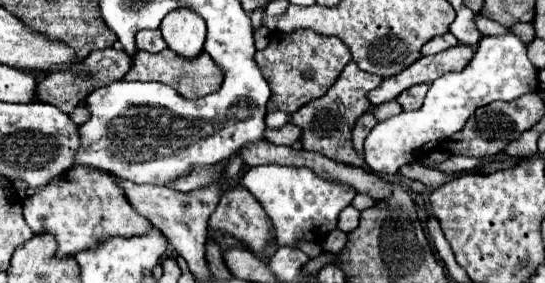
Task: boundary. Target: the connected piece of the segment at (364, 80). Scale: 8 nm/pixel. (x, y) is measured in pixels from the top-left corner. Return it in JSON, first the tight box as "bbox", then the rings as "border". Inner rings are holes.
{"bbox":[291,62,383,168],"border":[[[349,62],[347,68],[341,72],[339,80],[331,86],[331,90],[325,96],[317,98],[317,100],[311,100],[309,104],[299,108],[291,116],[291,122],[303,130],[303,138],[301,138],[303,150],[313,150],[313,152],[319,152],[319,154],[323,154],[327,158],[333,158],[337,162],[365,168],[365,162],[353,150],[351,130],[353,130],[357,118],[371,108],[371,102],[367,102],[367,94],[373,88],[377,88],[381,84],[381,80],[383,78],[379,78],[375,74],[361,72],[355,62]]]}

